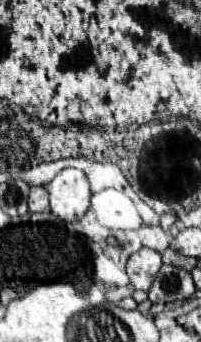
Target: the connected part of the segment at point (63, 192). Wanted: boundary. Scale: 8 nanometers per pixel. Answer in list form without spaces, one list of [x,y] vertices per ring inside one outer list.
[[[80,169],[60,171],[46,189],[50,193],[50,211],[62,221],[78,221],[90,207],[90,185]]]

